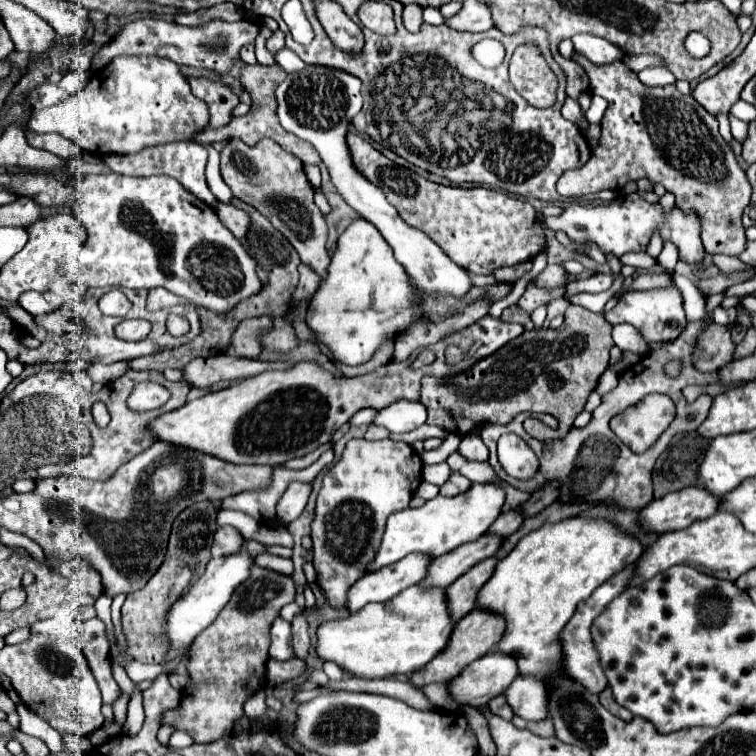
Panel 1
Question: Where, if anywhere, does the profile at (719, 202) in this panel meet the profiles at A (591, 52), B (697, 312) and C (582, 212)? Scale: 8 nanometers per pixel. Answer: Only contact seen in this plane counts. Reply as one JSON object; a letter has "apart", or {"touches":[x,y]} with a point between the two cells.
{"A":{"touches":[596,64]},"B":"apart","C":{"touches":[700,220]}}

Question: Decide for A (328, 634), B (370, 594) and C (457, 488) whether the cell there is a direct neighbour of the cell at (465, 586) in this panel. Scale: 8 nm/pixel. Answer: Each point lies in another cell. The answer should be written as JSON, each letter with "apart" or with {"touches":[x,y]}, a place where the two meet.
{"A":{"touches":[447,608]},"B":"apart","C":"apart"}

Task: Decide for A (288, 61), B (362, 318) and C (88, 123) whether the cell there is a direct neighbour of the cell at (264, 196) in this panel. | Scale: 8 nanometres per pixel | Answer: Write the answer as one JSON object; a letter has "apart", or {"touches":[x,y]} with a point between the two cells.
{"A":"apart","B":{"touches":[326,267]},"C":"apart"}

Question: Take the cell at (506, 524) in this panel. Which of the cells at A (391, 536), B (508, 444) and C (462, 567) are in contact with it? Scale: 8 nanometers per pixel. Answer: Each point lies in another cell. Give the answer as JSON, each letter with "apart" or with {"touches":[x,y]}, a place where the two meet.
{"A":{"touches":[493,522]},"B":"apart","C":{"touches":[494,535]}}

